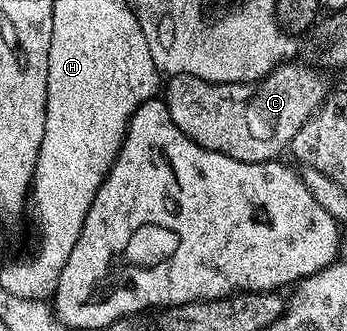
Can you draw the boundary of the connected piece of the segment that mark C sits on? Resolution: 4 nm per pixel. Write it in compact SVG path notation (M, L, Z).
M284 63L277 66L260 81L242 81L241 83L221 83L206 81L197 75L177 73L168 76L165 81L165 100L169 115L193 143L209 151L217 151L226 157L244 161L246 165L262 165L265 161L282 158L288 152L293 135L317 112L320 105L327 100L329 88L322 72L314 64L295 65Z

